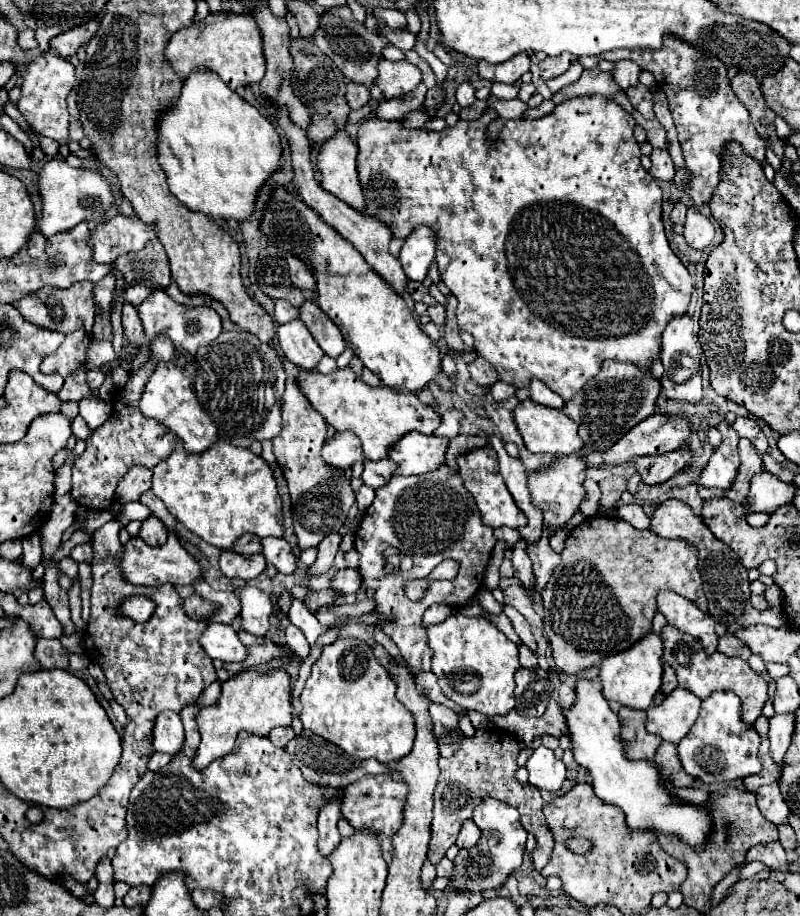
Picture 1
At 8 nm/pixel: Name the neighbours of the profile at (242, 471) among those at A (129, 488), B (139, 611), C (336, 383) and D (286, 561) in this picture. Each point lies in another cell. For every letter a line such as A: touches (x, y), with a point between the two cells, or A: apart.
A: touches (151, 479)
B: apart
C: apart
D: touches (272, 536)

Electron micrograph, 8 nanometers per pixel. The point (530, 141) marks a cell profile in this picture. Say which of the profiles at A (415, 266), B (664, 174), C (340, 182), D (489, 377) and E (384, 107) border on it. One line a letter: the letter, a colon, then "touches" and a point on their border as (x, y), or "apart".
A: touches (432, 231)
B: touches (652, 176)
C: touches (358, 176)
D: touches (490, 364)
E: touches (385, 119)

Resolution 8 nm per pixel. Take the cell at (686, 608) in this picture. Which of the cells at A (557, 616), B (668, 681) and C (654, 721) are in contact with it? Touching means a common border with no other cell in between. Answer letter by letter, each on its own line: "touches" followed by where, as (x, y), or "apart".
A: touches (681, 596)
B: apart
C: apart

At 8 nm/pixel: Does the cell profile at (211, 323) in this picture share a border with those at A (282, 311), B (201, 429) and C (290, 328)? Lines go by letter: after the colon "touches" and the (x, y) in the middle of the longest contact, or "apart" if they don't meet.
A: apart
B: touches (205, 345)
C: apart

